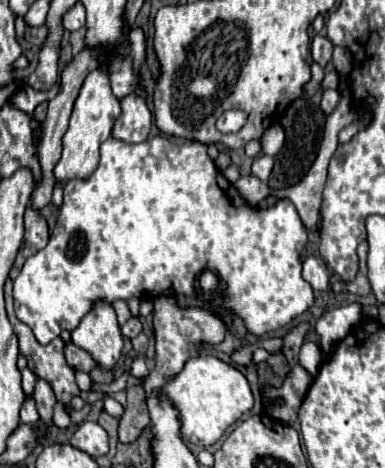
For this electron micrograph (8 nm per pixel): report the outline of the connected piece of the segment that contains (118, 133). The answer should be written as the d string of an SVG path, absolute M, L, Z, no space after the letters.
M133 93L121 101L121 115L113 125L113 137L123 143L143 143L151 131L151 113L143 99Z

